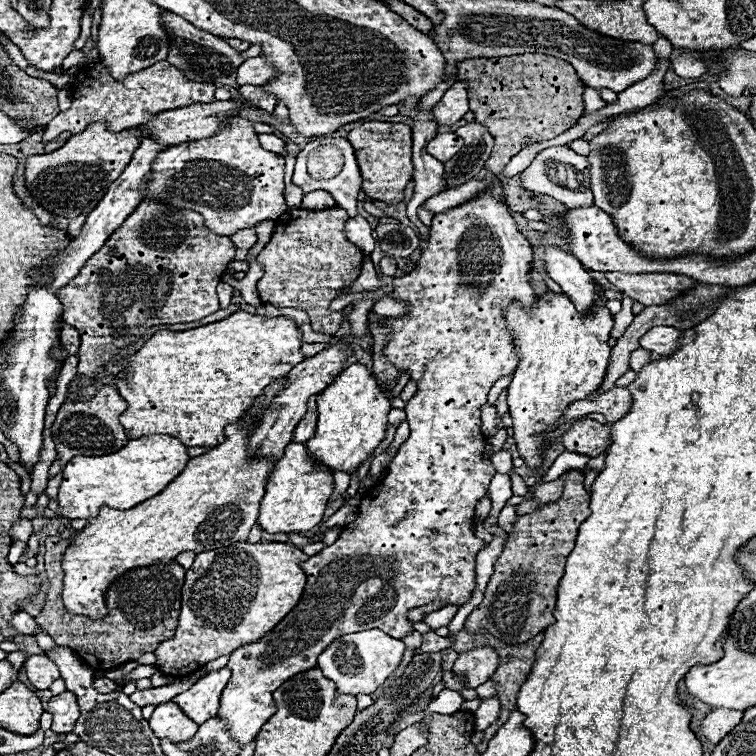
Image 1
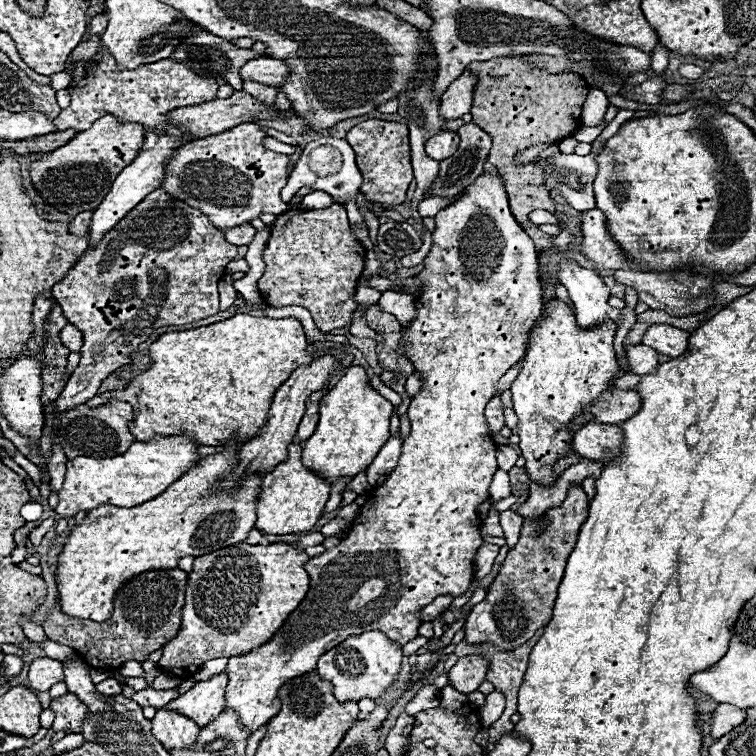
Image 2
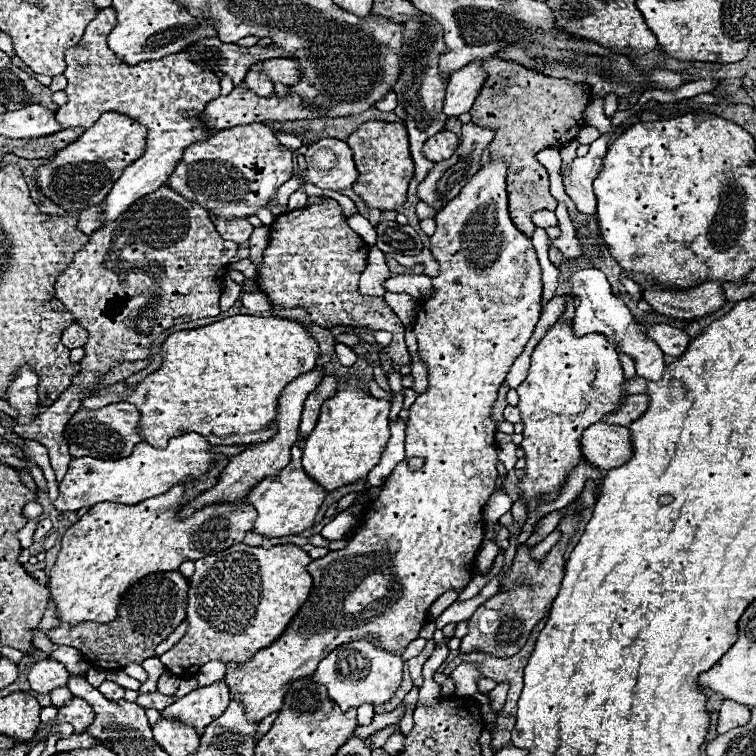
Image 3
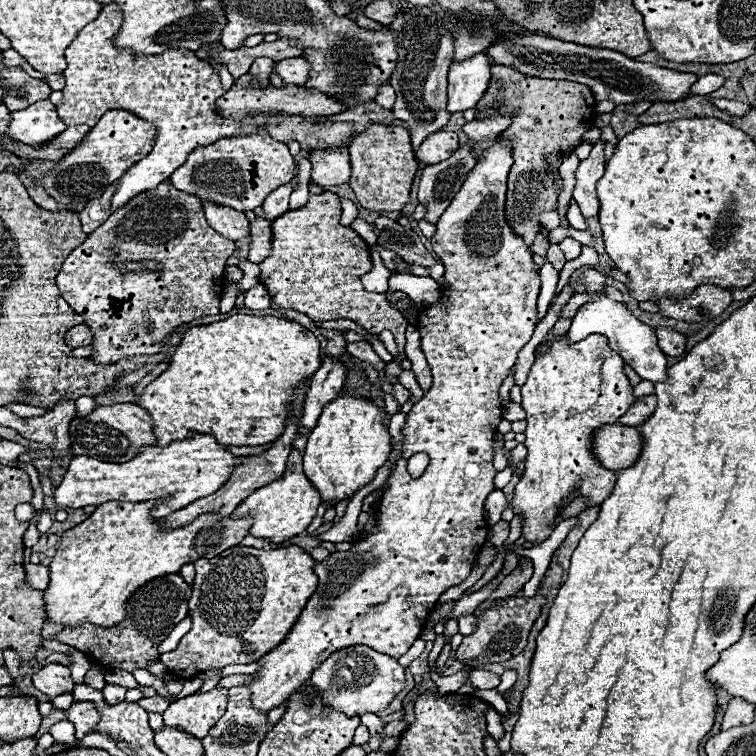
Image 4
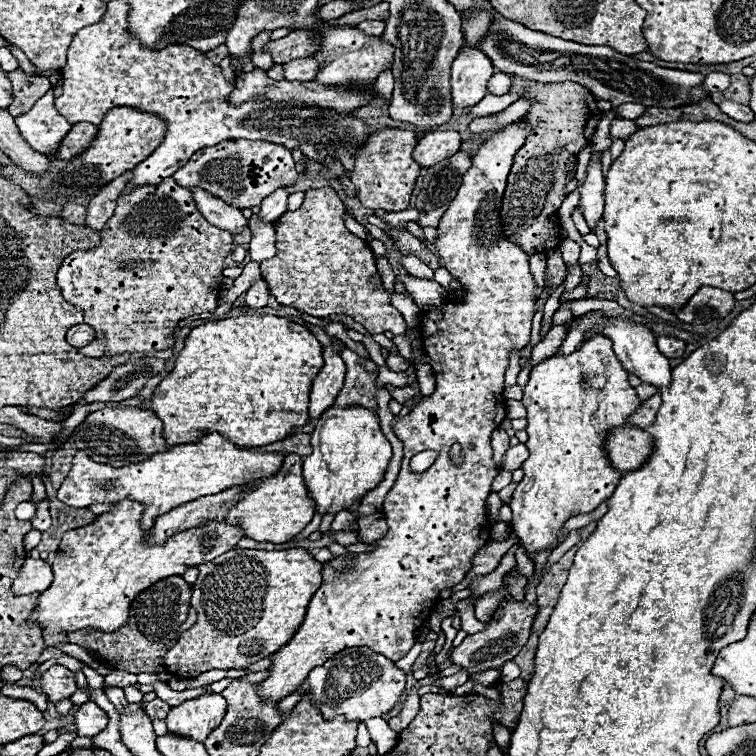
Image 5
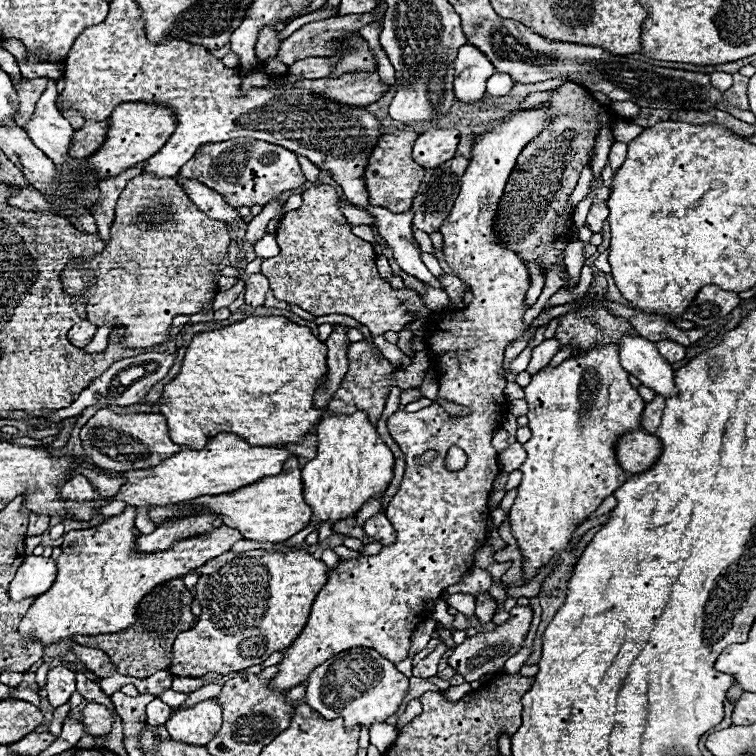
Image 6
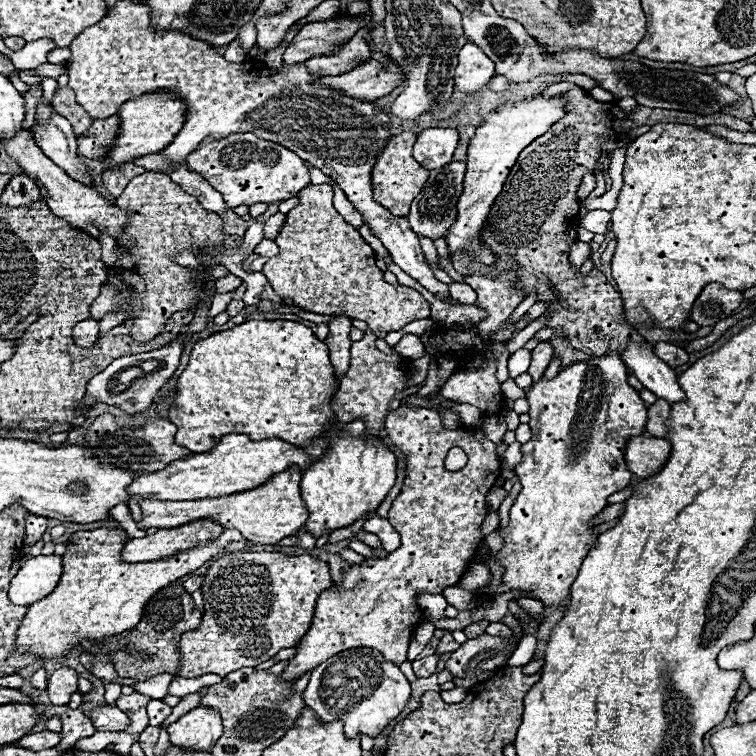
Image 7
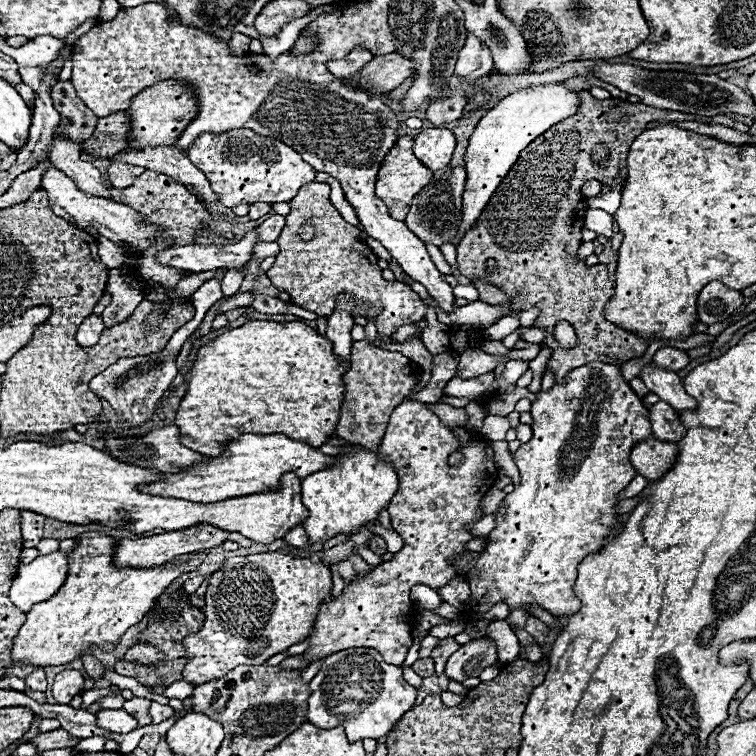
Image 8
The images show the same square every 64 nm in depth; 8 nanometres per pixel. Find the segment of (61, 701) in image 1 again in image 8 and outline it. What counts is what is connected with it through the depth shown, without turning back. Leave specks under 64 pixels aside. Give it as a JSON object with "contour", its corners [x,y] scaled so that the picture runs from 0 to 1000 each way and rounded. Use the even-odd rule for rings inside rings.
{"contour":[[[132,939],[127,950],[135,963],[140,963],[143,968],[153,968],[153,971],[167,971],[183,963],[180,950],[175,950],[164,939]]]}

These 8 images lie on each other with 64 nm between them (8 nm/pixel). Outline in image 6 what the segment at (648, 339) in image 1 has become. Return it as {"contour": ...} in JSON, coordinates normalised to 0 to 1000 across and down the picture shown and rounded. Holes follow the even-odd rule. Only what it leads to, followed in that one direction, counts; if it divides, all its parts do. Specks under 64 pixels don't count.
{"contour":[[[873,450],[873,452],[868,452],[868,458],[870,458],[870,466],[876,468],[876,474],[884,476],[886,481],[899,479],[907,471],[907,460],[902,455],[889,452],[889,450]]]}

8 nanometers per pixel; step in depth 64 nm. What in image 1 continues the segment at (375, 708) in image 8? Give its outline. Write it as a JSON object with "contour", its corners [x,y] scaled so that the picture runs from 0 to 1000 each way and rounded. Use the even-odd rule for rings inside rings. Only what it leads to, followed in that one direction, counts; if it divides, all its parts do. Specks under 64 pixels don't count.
{"contour":[[[492,831],[479,836],[466,836],[452,841],[450,847],[442,847],[423,868],[421,868],[421,884],[431,897],[437,897],[444,905],[447,918],[495,918],[513,894],[526,884],[534,865],[534,849],[513,841],[511,836]]]}

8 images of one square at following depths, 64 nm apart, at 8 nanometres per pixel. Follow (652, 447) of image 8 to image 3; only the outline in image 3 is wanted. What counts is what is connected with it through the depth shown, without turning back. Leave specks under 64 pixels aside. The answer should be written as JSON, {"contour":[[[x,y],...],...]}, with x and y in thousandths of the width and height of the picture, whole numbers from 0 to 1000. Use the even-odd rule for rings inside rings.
{"contour":[[[788,558],[770,574],[770,598],[775,608],[794,619],[807,622],[828,614],[836,601],[836,577],[828,563]]]}

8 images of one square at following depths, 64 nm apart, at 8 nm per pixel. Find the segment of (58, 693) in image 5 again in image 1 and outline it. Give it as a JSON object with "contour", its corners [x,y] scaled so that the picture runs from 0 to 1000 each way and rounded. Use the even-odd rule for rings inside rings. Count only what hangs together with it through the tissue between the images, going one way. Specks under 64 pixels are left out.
{"contour":[[[48,865],[48,868],[37,870],[32,876],[32,884],[34,884],[40,905],[48,913],[63,913],[66,905],[79,897],[77,881],[63,868],[58,868],[58,865]]]}

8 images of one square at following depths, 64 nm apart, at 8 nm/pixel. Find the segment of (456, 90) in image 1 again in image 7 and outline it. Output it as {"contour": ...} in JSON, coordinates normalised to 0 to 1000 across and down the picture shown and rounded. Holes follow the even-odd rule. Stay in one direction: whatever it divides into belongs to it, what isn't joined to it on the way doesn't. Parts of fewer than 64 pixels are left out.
{"contour":[[[616,56],[616,61],[606,71],[606,87],[603,87],[603,114],[611,122],[630,122],[635,119],[648,103],[653,101],[653,82],[624,56]]]}

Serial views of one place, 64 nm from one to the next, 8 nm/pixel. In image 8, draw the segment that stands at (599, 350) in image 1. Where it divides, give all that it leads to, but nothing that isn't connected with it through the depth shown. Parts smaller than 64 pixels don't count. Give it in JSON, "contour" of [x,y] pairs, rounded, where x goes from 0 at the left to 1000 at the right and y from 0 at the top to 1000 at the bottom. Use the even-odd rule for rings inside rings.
{"contour":[[[786,479],[786,481],[775,481],[775,484],[767,484],[767,487],[759,487],[749,503],[749,508],[733,508],[725,519],[709,519],[712,529],[704,534],[704,553],[706,553],[706,561],[704,561],[704,569],[706,569],[706,577],[701,585],[690,587],[683,598],[680,598],[680,611],[685,614],[685,622],[688,622],[688,640],[680,643],[680,648],[675,653],[669,653],[669,659],[664,661],[661,672],[653,677],[653,685],[656,685],[656,698],[646,706],[643,712],[643,722],[640,728],[632,733],[632,743],[630,749],[622,754],[622,765],[619,765],[619,772],[622,772],[622,796],[616,799],[616,815],[619,817],[630,817],[630,815],[640,815],[643,810],[648,810],[648,804],[659,796],[669,796],[675,807],[683,807],[683,804],[690,804],[690,807],[698,807],[704,802],[709,804],[717,804],[717,807],[725,807],[730,815],[741,815],[741,817],[749,817],[749,815],[757,815],[767,807],[767,794],[762,791],[759,786],[759,770],[762,770],[762,762],[765,762],[765,746],[780,735],[780,733],[788,733],[794,730],[804,714],[804,709],[812,709],[815,704],[820,704],[825,698],[825,690],[820,690],[820,680],[815,675],[815,667],[817,667],[817,653],[836,638],[836,632],[841,630],[841,622],[839,616],[833,614],[833,598],[839,593],[839,587],[854,582],[862,577],[862,563],[860,563],[860,553],[857,553],[857,540],[852,537],[852,532],[836,519],[836,513],[823,503],[823,495],[820,495],[820,484],[815,481],[796,481],[796,479]]]}

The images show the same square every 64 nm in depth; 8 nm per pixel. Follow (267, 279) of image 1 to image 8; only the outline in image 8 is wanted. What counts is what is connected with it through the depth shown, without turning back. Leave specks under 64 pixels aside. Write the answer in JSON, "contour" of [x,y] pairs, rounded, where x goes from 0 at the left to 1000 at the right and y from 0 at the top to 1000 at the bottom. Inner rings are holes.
{"contour":[[[429,241],[402,243],[394,257],[384,265],[384,283],[378,286],[378,299],[368,312],[370,333],[365,339],[362,352],[352,360],[360,370],[360,378],[370,386],[381,386],[386,399],[399,405],[402,410],[418,413],[421,418],[437,418],[444,405],[447,386],[468,386],[471,399],[484,397],[481,418],[487,415],[495,399],[505,399],[508,410],[495,421],[500,431],[500,442],[505,447],[516,444],[521,434],[537,429],[537,423],[556,426],[563,415],[563,405],[556,392],[537,378],[534,373],[516,373],[503,365],[503,354],[497,352],[495,333],[474,315],[476,302],[460,296],[444,275],[437,270],[437,246]],[[402,291],[410,291],[418,299],[418,312],[410,320],[397,315],[397,299]]]}

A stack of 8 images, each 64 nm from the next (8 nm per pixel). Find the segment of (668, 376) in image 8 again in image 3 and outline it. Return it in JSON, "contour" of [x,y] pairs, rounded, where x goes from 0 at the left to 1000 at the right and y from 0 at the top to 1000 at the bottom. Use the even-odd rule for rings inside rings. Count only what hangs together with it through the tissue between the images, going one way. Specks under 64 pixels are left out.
{"contour":[[[772,354],[772,357],[759,360],[754,365],[751,376],[757,381],[757,392],[767,394],[767,402],[762,407],[762,418],[757,426],[759,442],[775,444],[775,439],[796,439],[804,450],[810,450],[810,455],[815,455],[815,458],[820,455],[820,463],[841,479],[839,484],[841,484],[841,495],[847,500],[873,503],[878,484],[881,484],[876,463],[870,460],[870,455],[865,450],[860,450],[854,444],[857,431],[849,431],[847,426],[841,426],[836,413],[831,410],[831,405],[807,386],[807,376],[804,376],[802,365],[788,354]]]}

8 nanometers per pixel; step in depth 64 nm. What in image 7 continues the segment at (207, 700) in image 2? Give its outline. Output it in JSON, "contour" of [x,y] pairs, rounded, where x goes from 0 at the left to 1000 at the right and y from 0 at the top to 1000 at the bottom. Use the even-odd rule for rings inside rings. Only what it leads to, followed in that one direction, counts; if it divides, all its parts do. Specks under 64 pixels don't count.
{"contour":[[[262,934],[235,950],[220,966],[225,971],[225,981],[235,989],[280,995],[278,989],[283,987],[283,979],[291,979],[294,974],[294,952],[280,937]]]}

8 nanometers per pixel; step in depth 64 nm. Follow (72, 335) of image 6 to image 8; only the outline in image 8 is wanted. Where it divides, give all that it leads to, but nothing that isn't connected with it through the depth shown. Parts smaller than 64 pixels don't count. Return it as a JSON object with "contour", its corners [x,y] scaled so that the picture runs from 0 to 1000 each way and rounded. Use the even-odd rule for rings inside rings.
{"contour":[[[119,415],[119,418],[106,429],[106,434],[103,434],[103,439],[101,439],[101,450],[103,450],[103,455],[108,455],[108,458],[122,458],[122,455],[130,452],[135,437],[138,437],[135,421],[127,418],[127,415]]]}

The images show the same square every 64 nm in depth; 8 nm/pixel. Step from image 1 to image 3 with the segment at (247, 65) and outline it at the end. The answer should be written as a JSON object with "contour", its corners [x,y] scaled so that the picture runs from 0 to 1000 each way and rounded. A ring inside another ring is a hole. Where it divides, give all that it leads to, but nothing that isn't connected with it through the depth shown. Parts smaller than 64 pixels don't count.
{"contour":[[[368,77],[368,79],[352,79],[349,85],[349,95],[360,108],[373,108],[378,114],[394,111],[394,106],[399,106],[399,95],[397,87],[389,77]]]}

